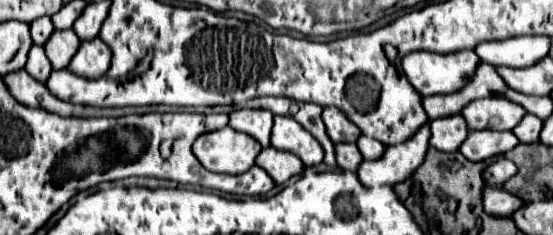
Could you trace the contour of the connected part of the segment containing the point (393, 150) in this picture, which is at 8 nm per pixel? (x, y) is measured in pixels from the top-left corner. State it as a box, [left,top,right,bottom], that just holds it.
[358,125,430,187]

